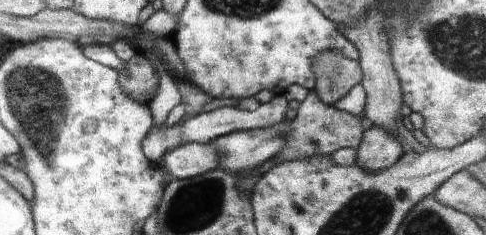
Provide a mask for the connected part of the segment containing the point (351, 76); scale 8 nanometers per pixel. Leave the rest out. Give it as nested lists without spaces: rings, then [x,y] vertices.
[[[336,52],[319,54],[314,61],[314,74],[317,76],[315,91],[326,104],[331,105],[363,80],[358,61]]]

